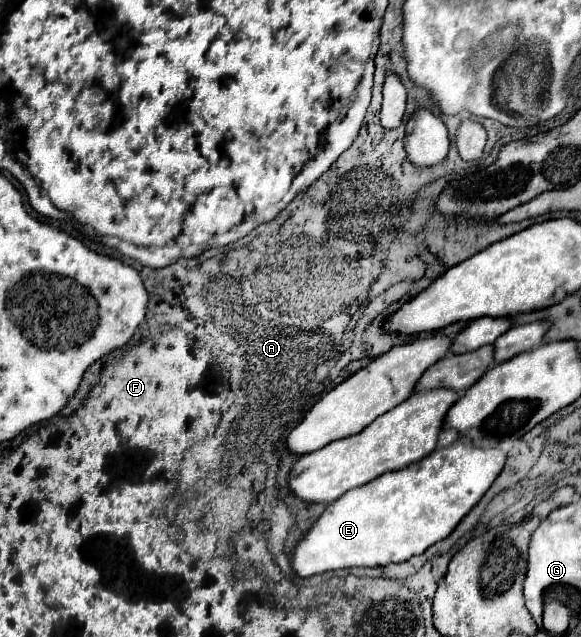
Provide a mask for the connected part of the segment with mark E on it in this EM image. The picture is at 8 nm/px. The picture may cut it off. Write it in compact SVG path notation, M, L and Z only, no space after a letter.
M457 439L449 447L435 449L431 455L405 469L383 473L367 485L347 491L341 499L327 505L325 513L317 519L305 539L297 545L293 553L293 569L299 577L311 577L335 569L381 567L387 563L401 563L409 557L421 555L431 545L445 539L459 525L459 521L479 503L479 499L487 493L487 489L503 471L505 459L507 455L501 449L475 447Z

